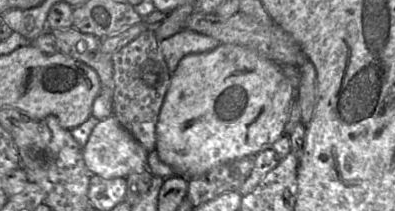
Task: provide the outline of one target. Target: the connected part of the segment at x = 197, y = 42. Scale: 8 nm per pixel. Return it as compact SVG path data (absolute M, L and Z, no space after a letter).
M181 30L178 33L158 43L160 51L172 76L179 62L188 54L197 54L211 51L220 45L216 39L190 30Z

